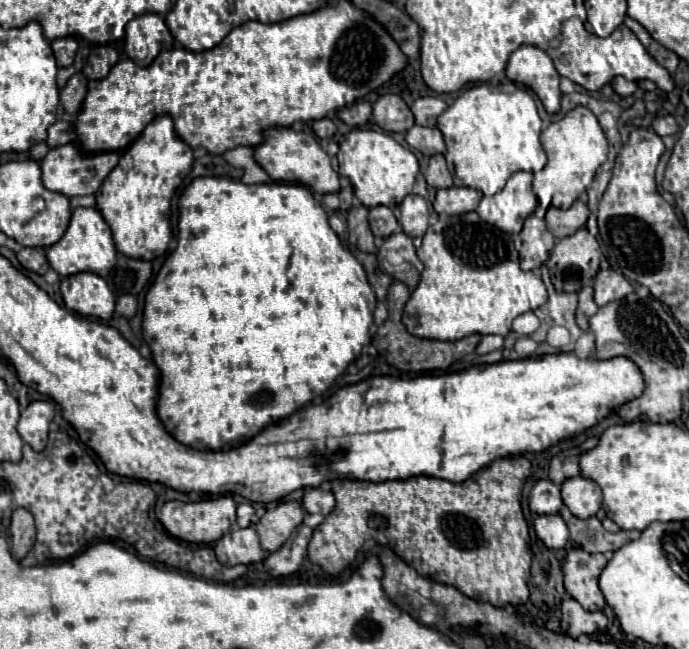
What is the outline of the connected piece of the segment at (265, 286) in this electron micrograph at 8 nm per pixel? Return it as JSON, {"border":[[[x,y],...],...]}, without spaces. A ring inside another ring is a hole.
{"border":[[[198,177],[182,193],[178,209],[178,245],[158,271],[152,287],[146,293],[144,303],[142,335],[148,347],[152,349],[152,361],[160,369],[156,413],[164,429],[182,445],[188,445],[198,451],[226,451],[250,441],[250,437],[254,437],[254,433],[260,433],[266,425],[272,425],[274,421],[280,421],[282,417],[288,417],[290,413],[302,409],[304,403],[322,395],[332,385],[332,381],[346,371],[346,367],[360,355],[362,347],[370,343],[370,325],[376,307],[376,297],[366,279],[366,271],[354,259],[354,255],[342,247],[338,235],[328,225],[326,211],[304,185],[244,185],[240,181],[224,177]]]}

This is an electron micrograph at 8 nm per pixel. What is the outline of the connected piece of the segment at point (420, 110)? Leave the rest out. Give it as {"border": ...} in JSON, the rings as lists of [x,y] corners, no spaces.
{"border":[[[420,97],[420,99],[416,99],[416,101],[412,103],[412,113],[414,113],[418,125],[434,127],[438,115],[440,115],[446,107],[448,107],[448,105],[446,105],[442,99],[438,99],[438,97]]]}

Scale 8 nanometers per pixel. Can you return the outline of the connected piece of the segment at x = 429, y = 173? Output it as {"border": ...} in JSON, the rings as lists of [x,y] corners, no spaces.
{"border":[[[432,155],[430,157],[430,163],[428,163],[428,169],[426,169],[424,177],[426,177],[428,185],[434,187],[434,189],[452,185],[452,175],[450,175],[450,171],[446,167],[444,155]]]}

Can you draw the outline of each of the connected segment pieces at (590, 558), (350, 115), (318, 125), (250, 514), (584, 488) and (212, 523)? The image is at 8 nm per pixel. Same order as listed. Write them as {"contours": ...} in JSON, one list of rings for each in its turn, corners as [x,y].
{"contours":[[[[574,547],[562,561],[564,587],[566,591],[590,611],[600,611],[606,599],[598,587],[598,577],[606,567],[606,557],[602,553],[586,553]]],[[[358,101],[350,107],[344,107],[338,111],[338,117],[350,125],[350,127],[358,127],[358,125],[366,125],[368,119],[372,115],[372,105],[368,101]]],[[[320,119],[320,121],[314,121],[314,123],[312,123],[312,129],[314,129],[314,133],[316,133],[320,139],[324,139],[324,137],[332,137],[332,135],[334,135],[336,125],[334,125],[330,119]]],[[[240,503],[237,506],[237,524],[241,528],[252,527],[258,523],[258,517],[254,513],[254,507],[250,503]]],[[[580,475],[562,483],[562,499],[570,513],[578,519],[596,515],[602,505],[602,493],[598,485]]],[[[222,495],[216,499],[206,499],[206,501],[196,501],[196,503],[168,501],[162,505],[160,523],[176,539],[182,539],[188,543],[210,545],[210,543],[218,541],[220,537],[224,537],[232,529],[232,525],[236,523],[236,503],[230,495]]]]}

